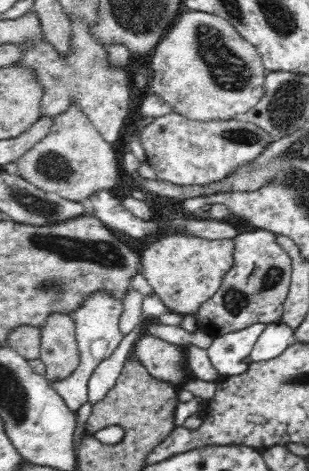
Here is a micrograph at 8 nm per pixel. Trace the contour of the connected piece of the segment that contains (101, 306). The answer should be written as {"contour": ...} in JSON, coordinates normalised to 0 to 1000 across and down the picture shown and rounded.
{"contour":[[[294,624],[275,645],[262,654],[249,654],[243,662],[230,662],[223,671],[236,675],[243,692],[249,692],[249,726],[256,726],[256,743],[262,743],[262,769],[256,777],[223,794],[223,803],[197,803],[197,807],[165,807],[159,815],[172,820],[172,828],[184,828],[184,837],[210,849],[210,858],[223,862],[223,870],[236,879],[256,875],[262,862],[275,862],[288,854],[288,803],[301,794],[301,786],[314,781],[314,773],[353,756],[366,756],[366,747],[379,743],[379,735],[398,726],[398,705],[385,701],[385,667],[398,662],[398,637],[359,633],[353,624]]]}

